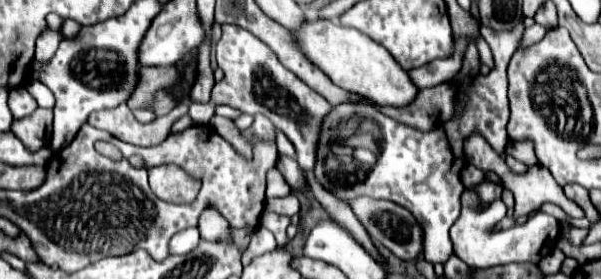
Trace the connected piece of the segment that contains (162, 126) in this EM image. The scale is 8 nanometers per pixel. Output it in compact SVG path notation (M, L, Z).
M184 101L168 115L162 115L152 123L140 123L126 105L120 105L110 111L93 112L87 122L98 129L108 131L112 137L124 143L132 143L140 147L154 147L170 135L172 123L186 115L188 110L189 103Z

